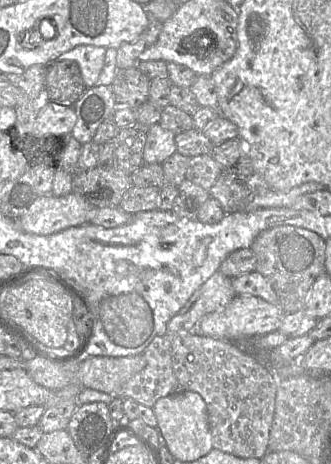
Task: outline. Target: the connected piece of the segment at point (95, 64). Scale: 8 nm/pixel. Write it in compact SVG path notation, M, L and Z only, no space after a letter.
M80 45L67 51L54 62L74 60L78 63L86 88L94 87L100 77L105 62L106 48L92 45Z

